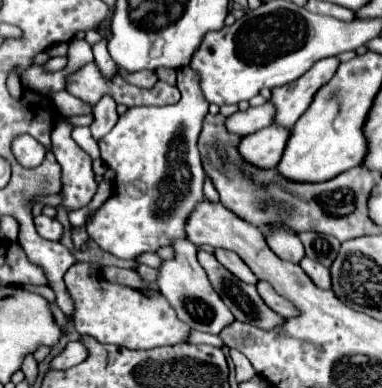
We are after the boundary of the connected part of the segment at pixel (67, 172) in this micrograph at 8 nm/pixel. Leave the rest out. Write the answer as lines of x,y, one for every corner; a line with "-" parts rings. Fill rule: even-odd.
62,118
52,132
52,154
62,166
62,204
68,210
78,210
86,206
96,194
96,180
92,172
92,158
72,140
72,124

